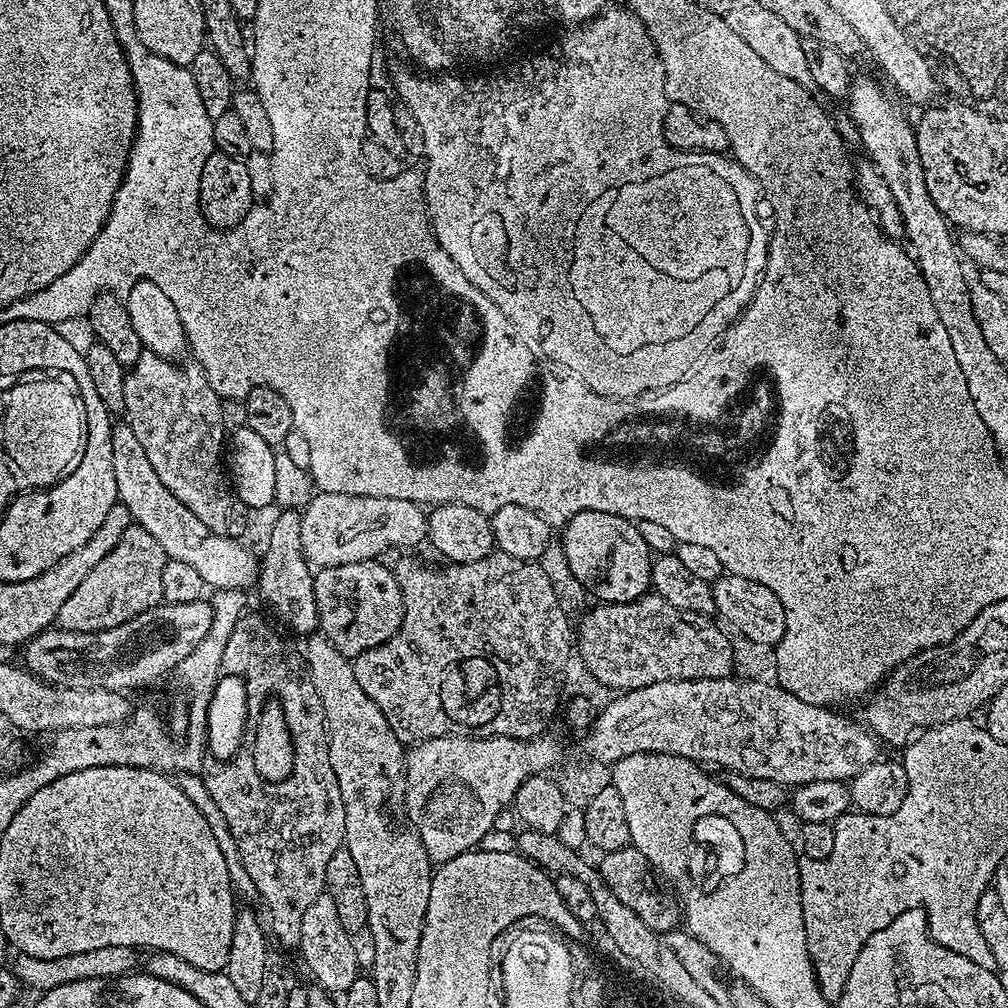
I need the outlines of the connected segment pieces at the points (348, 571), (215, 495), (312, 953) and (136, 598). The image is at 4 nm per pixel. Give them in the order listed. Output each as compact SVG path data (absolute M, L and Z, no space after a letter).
M365 558L362 562L321 568L312 577L319 631L338 654L349 658L361 656L366 650L374 650L374 646L389 640L402 626L404 599L400 584L393 569L380 563L384 562Z
M147 350L141 351L136 364L131 365L124 373L125 406L123 415L126 417L126 423L130 425L135 436L138 437L138 442L142 442L142 450L146 450L146 458L150 460L150 466L154 468L154 474L158 474L162 486L166 486L166 490L170 490L170 494L174 494L174 498L178 498L178 502L182 502L182 506L186 506L186 510L190 510L190 514L194 514L194 518L198 518L207 528L220 530L227 525L232 515L234 503L234 492L230 487L229 474L226 471L226 430L224 434L224 408L220 405L222 397L210 383L210 380L204 377L204 372L198 365L176 363L180 362L156 356Z
M321 894L314 897L306 914L302 914L298 953L306 967L312 971L317 985L333 994L343 994L358 977L356 955L352 949L352 936L338 922L338 910L332 896Z
M133 523L116 546L82 578L59 611L57 627L70 634L103 634L163 603L162 573L167 556L146 530Z

